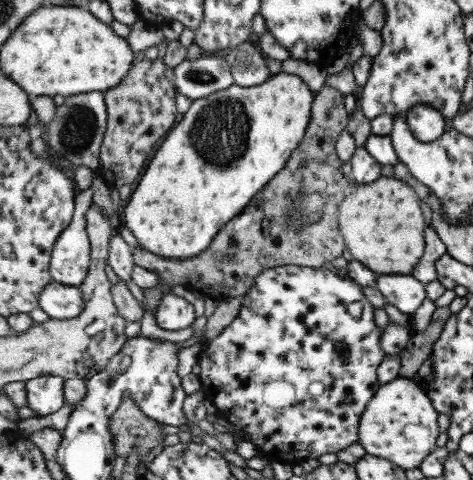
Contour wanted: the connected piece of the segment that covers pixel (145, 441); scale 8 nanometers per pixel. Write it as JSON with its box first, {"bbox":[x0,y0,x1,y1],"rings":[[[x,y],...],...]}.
{"bbox":[111,397,167,457],"rings":[[[127,397],[111,417],[111,433],[115,440],[117,457],[129,457],[133,451],[143,457],[150,449],[160,450],[161,443],[167,434],[162,425],[151,416],[145,415],[133,399]]]}

